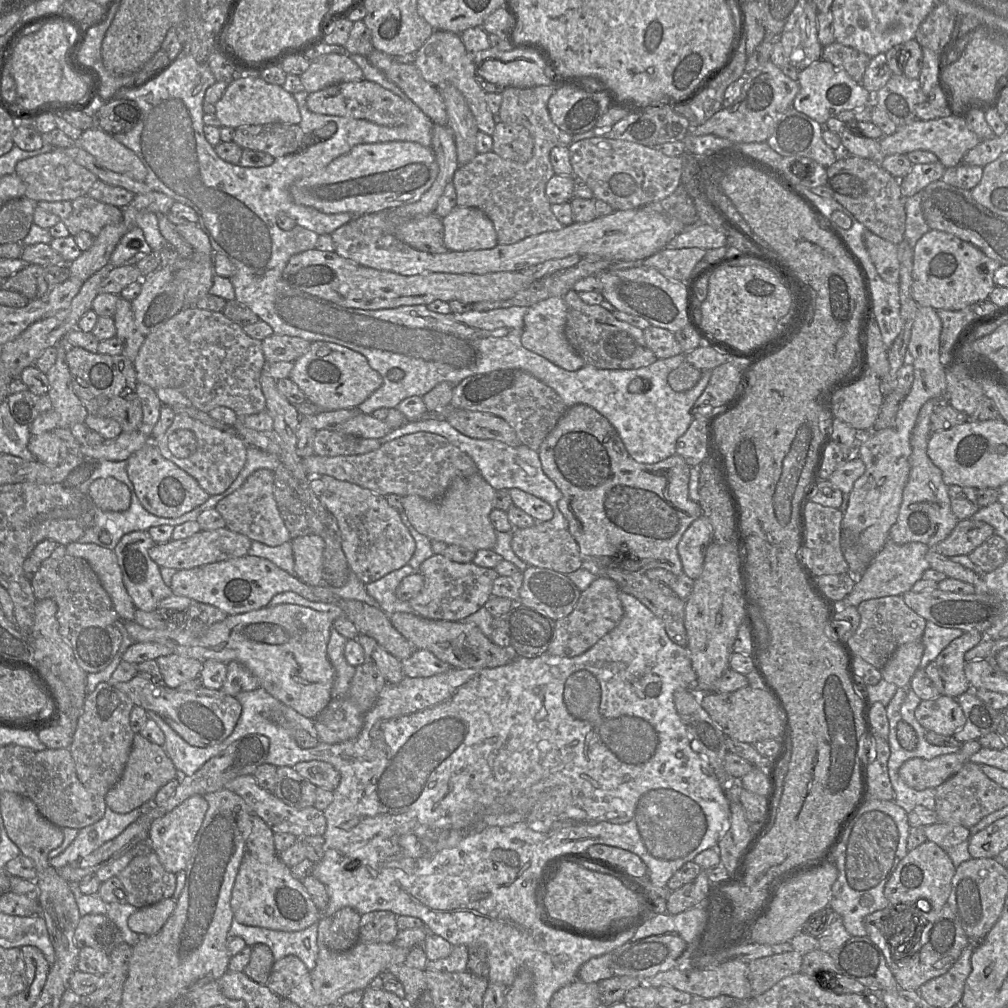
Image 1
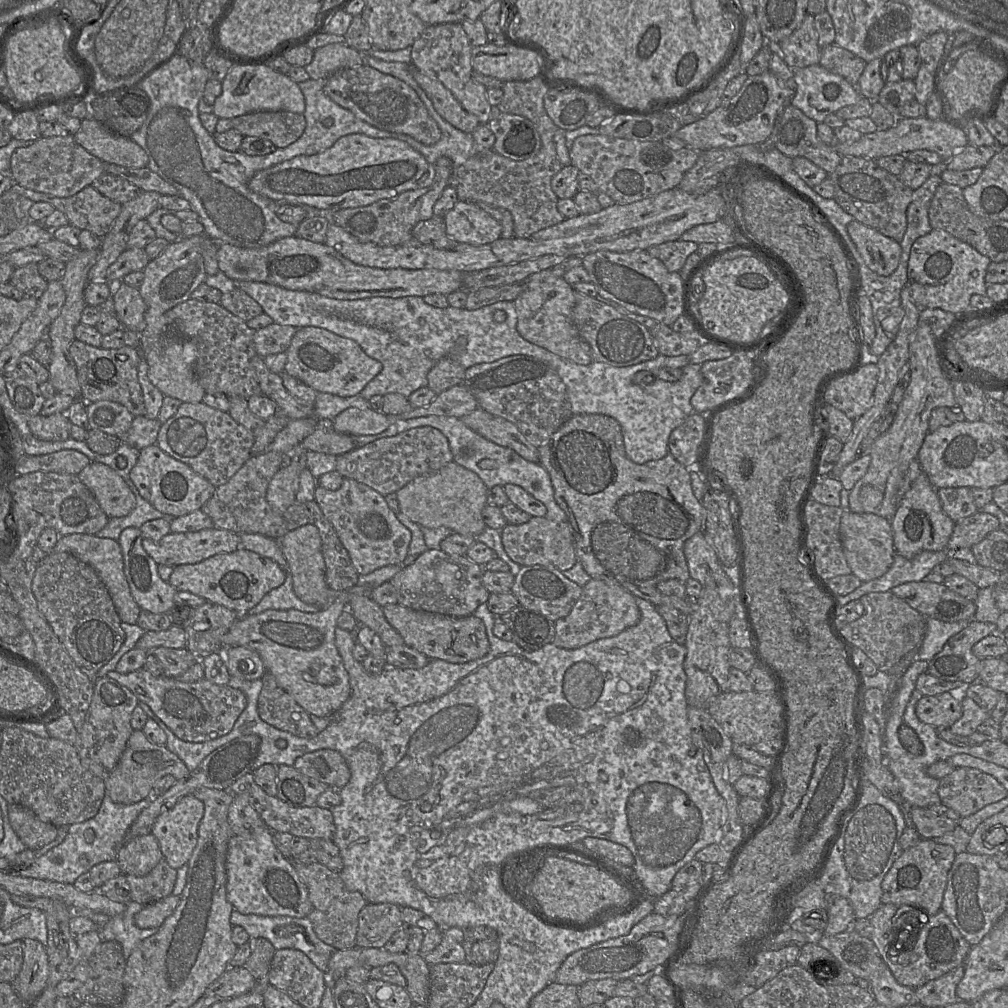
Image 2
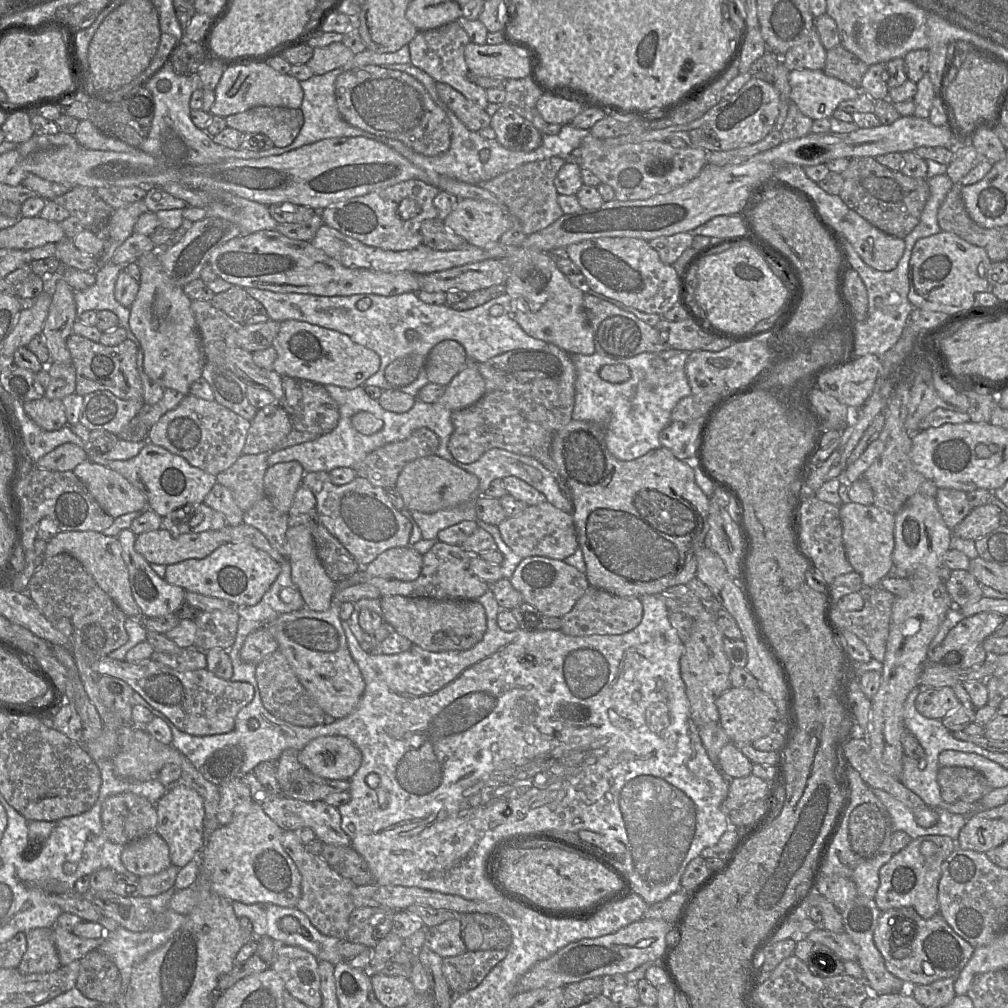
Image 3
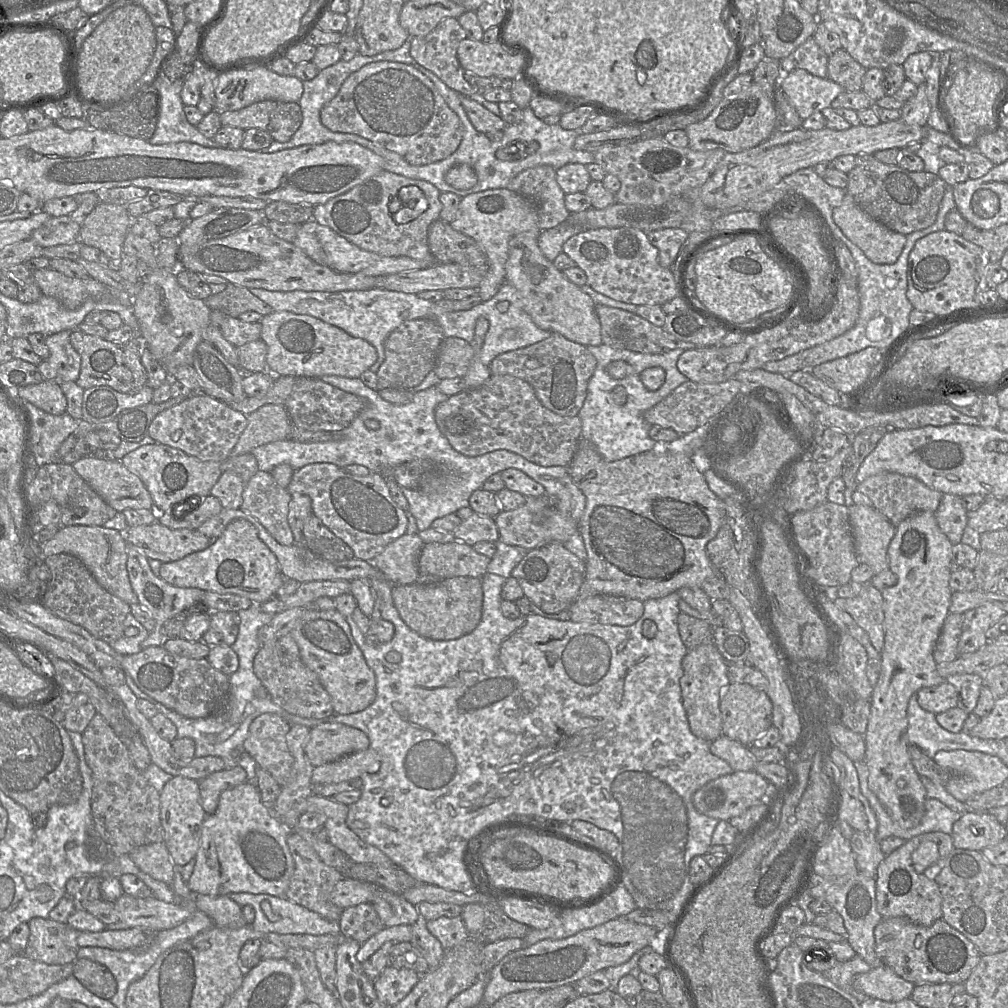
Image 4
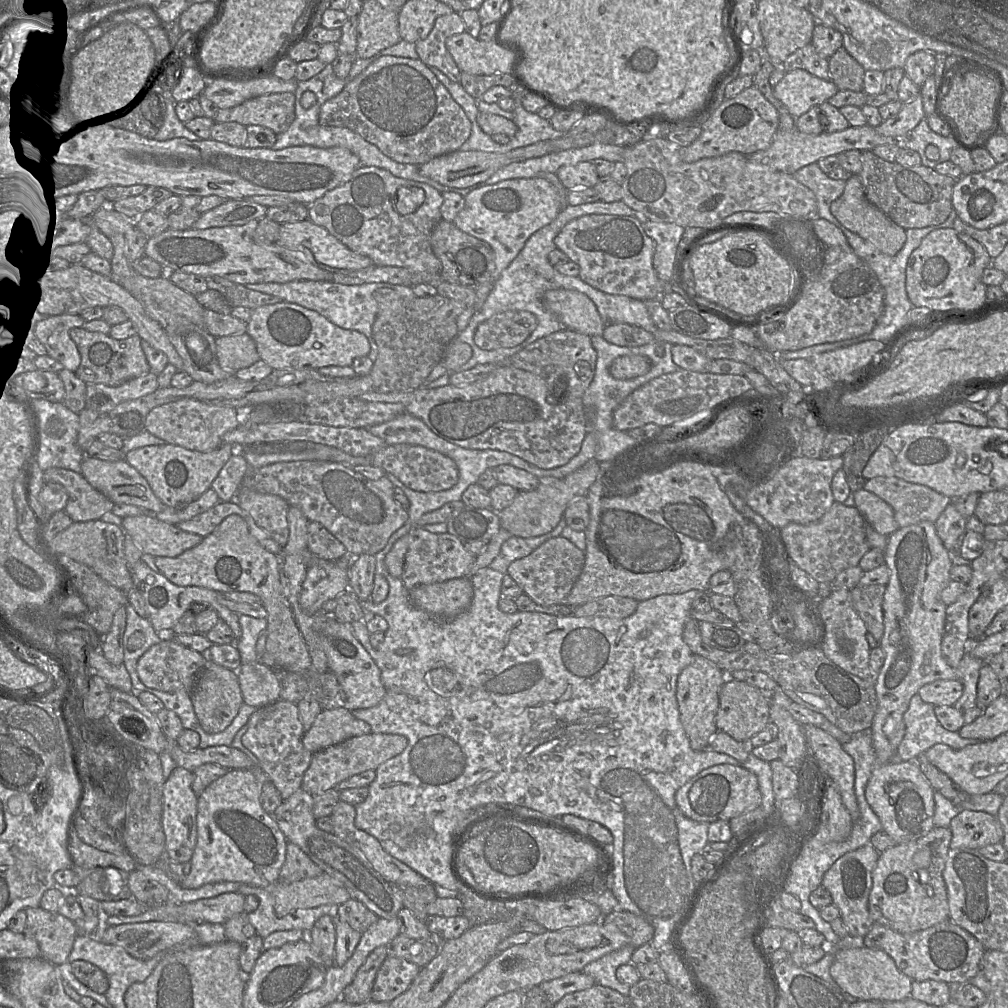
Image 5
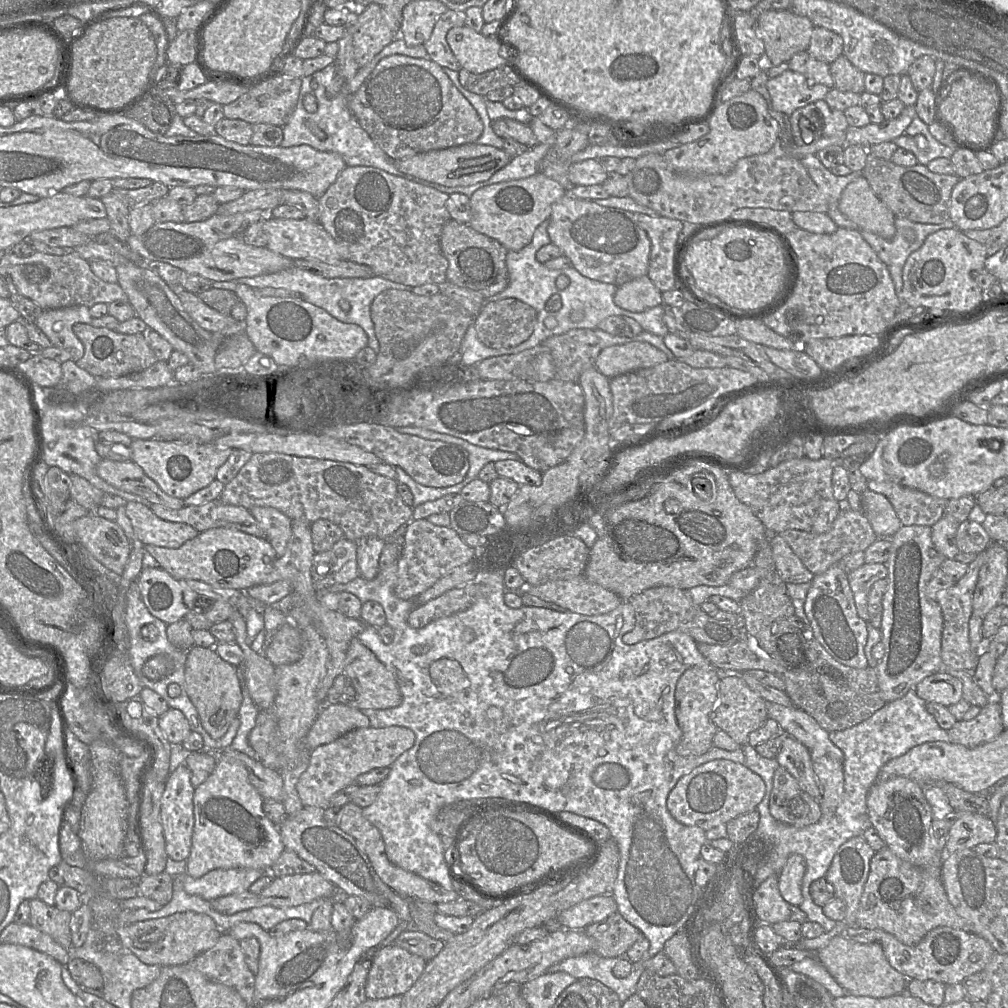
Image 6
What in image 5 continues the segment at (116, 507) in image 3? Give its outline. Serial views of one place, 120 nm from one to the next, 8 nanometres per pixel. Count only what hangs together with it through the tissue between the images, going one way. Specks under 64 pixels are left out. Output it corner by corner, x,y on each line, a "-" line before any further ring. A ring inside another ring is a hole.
86,455
81,475
114,504
130,504
150,512
167,507
155,496
147,480
124,459
106,461

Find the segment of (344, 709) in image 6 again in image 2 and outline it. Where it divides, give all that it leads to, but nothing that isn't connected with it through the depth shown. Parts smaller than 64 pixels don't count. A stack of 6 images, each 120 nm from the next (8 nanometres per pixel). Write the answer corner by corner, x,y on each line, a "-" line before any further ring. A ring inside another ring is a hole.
320,749
306,753
298,757
293,765
302,774
335,789
341,789
351,777
346,760
336,750

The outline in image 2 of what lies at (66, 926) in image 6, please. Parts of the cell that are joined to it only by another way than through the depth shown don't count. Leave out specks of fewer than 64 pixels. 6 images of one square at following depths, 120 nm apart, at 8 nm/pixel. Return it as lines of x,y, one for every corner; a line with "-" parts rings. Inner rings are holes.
23,940
23,964
11,985
15,993
27,1003
35,1001
46,987
49,964
46,947
37,940

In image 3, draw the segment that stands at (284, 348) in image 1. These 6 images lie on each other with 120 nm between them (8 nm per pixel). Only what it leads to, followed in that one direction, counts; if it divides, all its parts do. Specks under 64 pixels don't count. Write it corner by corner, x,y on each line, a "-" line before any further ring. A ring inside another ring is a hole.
270,319
253,325
242,324
236,334
236,344
249,352
267,349
279,332
279,325

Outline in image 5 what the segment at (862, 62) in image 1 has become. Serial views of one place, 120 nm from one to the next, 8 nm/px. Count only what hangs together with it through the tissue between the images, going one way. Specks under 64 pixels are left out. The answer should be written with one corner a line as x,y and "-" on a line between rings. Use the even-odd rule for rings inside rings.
844,48
834,53
828,61
831,81
838,90
863,91
866,71

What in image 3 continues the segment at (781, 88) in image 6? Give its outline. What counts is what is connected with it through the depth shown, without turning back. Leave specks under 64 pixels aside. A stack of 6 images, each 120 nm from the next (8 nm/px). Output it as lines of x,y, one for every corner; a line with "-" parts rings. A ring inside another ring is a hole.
819,70
790,71
790,99
812,120
830,118
841,102
857,97
860,89
830,77

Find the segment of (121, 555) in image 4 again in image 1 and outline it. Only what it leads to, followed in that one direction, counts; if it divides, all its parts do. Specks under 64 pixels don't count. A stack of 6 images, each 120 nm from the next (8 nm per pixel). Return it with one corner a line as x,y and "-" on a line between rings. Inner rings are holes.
71,542
65,546
67,554
85,559
98,576
122,621
134,621
136,607
122,578
114,550
94,543

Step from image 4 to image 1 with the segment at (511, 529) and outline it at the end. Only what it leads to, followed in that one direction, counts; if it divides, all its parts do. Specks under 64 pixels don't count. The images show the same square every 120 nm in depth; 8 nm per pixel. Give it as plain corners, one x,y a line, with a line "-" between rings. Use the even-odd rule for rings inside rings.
536,523
528,528
512,531
511,547
527,565
572,573
582,567
580,549
568,529
556,530

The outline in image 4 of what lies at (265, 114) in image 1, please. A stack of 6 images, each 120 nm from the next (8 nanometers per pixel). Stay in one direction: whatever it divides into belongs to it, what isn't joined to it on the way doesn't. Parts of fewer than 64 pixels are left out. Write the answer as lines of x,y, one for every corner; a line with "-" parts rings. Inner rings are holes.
255,67
232,71
216,77
214,111
218,114
235,111
263,100
298,103
303,94
303,82
296,76
281,76
270,67

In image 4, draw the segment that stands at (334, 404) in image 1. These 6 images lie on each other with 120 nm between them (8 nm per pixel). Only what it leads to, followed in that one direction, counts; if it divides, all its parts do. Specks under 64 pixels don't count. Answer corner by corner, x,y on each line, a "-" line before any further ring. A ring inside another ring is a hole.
273,311
263,316
261,339
267,345
267,369
276,376
321,377
336,375
347,378
360,378
361,374
376,362
378,355
375,347
364,339
356,338
344,330
309,315
295,314
287,311

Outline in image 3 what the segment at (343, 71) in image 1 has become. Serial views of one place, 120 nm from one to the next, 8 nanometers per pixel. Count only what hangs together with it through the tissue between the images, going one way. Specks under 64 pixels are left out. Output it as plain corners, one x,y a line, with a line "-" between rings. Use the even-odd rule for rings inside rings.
342,42
315,48
312,58
306,63
314,75
323,75
350,63
355,54

